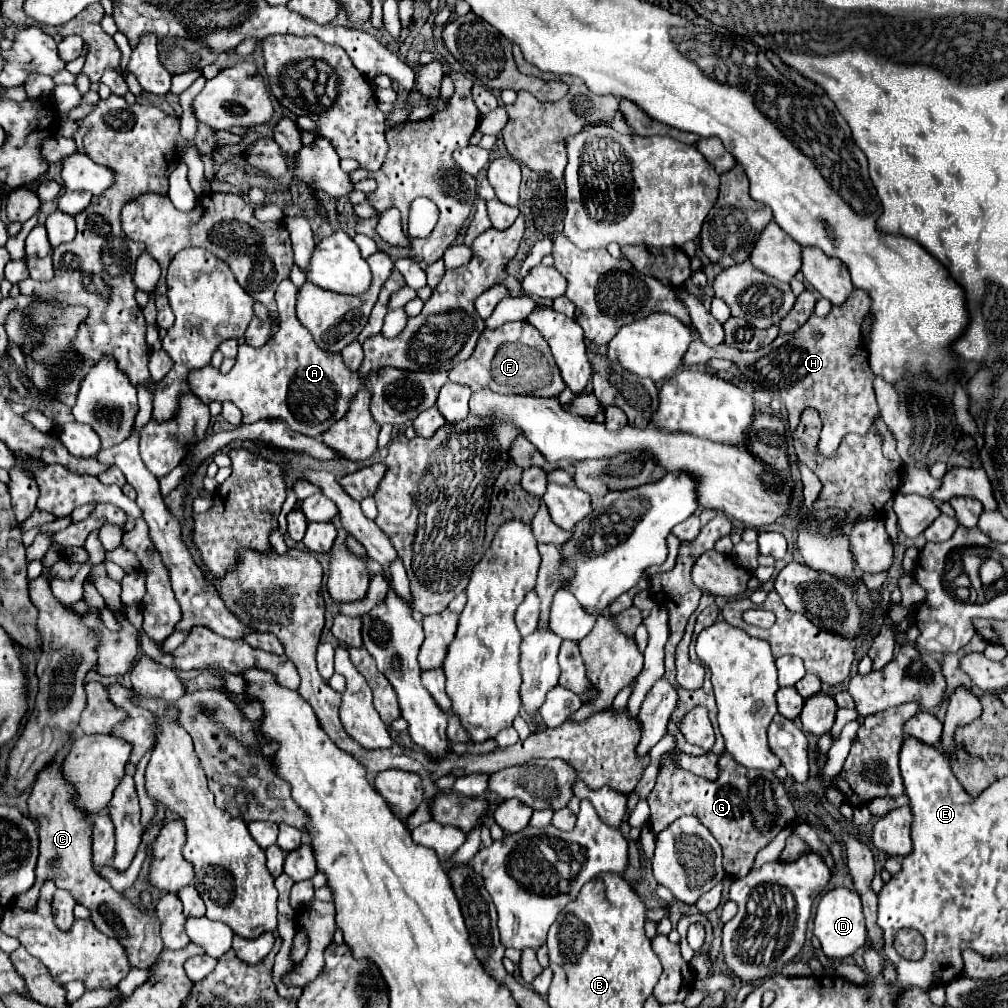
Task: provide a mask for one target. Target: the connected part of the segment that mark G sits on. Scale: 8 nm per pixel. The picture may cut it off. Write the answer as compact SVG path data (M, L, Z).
M724 755L720 759L720 773L716 781L708 781L686 771L668 773L660 769L656 787L646 797L646 801L650 805L648 823L654 831L654 837L682 815L698 817L700 823L720 843L724 853L722 867L734 879L744 877L752 869L756 853L766 847L782 827L790 825L796 819L794 805L790 803L782 781L774 773L746 769L734 763L730 755Z

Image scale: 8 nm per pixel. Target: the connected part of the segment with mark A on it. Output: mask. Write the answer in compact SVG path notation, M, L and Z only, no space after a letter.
M288 279L278 285L276 303L282 323L266 347L256 349L242 345L242 353L238 353L236 365L228 375L222 375L212 365L191 371L189 387L202 403L232 401L242 411L244 423L282 419L290 429L302 435L320 437L338 419L342 419L342 415L346 415L350 399L360 387L360 377L344 365L342 355L322 351L306 327L298 323L296 293L298 287Z

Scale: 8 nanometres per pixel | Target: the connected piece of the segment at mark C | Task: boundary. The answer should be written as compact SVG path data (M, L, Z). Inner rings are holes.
M64 751L56 755L38 773L32 785L32 795L28 799L28 811L30 811L30 817L34 817L40 827L40 857L36 865L36 883L32 885L30 891L26 891L26 895L20 895L16 899L14 907L34 911L42 883L46 883L52 877L58 889L70 891L70 895L92 913L90 919L102 933L122 943L122 947L126 949L130 967L150 969L156 963L160 951L164 949L162 939L160 939L158 919L138 909L136 905L132 905L122 893L114 891L112 885L106 879L102 879L98 871L94 871L92 867L92 819L86 815L86 811L82 811L74 803L76 789L62 775L62 759L64 759Z

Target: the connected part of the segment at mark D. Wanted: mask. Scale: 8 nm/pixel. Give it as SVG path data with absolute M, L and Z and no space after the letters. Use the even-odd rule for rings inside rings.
M836 887L824 893L816 909L814 935L820 939L822 951L830 959L844 959L866 945L866 925L864 925L864 915L862 915L862 903L854 889Z

